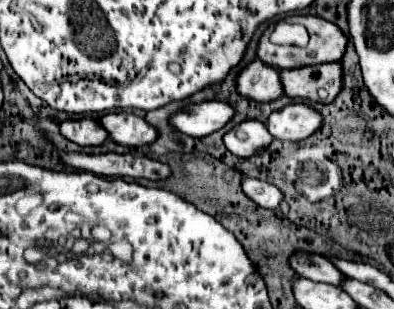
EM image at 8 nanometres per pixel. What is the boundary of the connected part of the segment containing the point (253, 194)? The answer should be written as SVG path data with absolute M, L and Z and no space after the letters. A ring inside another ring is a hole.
M246 177L246 179L242 179L240 187L248 199L252 199L256 205L266 207L266 209L276 209L282 199L282 193L272 183L266 183L260 179Z

